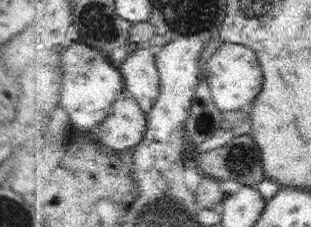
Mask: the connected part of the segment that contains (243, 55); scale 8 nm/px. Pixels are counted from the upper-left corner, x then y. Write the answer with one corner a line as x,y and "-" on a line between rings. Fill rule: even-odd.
225,42
209,59
206,71
214,99
225,114
244,109
250,110
264,89
264,69
258,59
258,53
246,45

